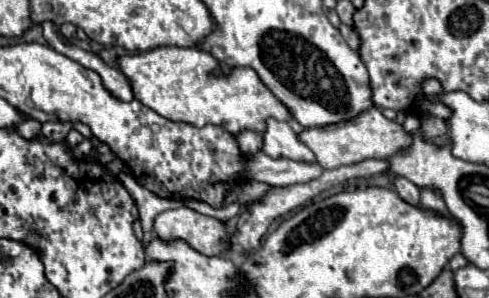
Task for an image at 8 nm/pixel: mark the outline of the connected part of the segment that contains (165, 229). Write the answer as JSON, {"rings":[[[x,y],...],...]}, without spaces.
{"rings":[[[187,207],[159,213],[153,221],[153,233],[163,241],[181,239],[201,255],[223,255],[229,249],[225,223]]]}

